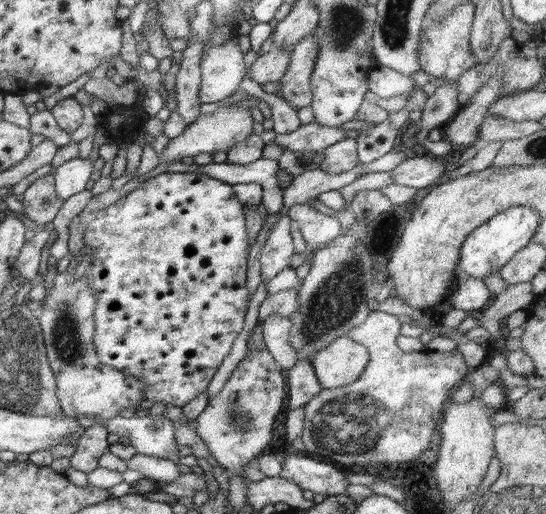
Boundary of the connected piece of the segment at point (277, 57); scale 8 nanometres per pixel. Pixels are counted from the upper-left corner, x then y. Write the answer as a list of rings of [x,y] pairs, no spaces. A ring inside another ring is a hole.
[[[272,48],[269,52],[259,56],[251,65],[249,77],[260,85],[279,82],[287,73],[291,49]]]

